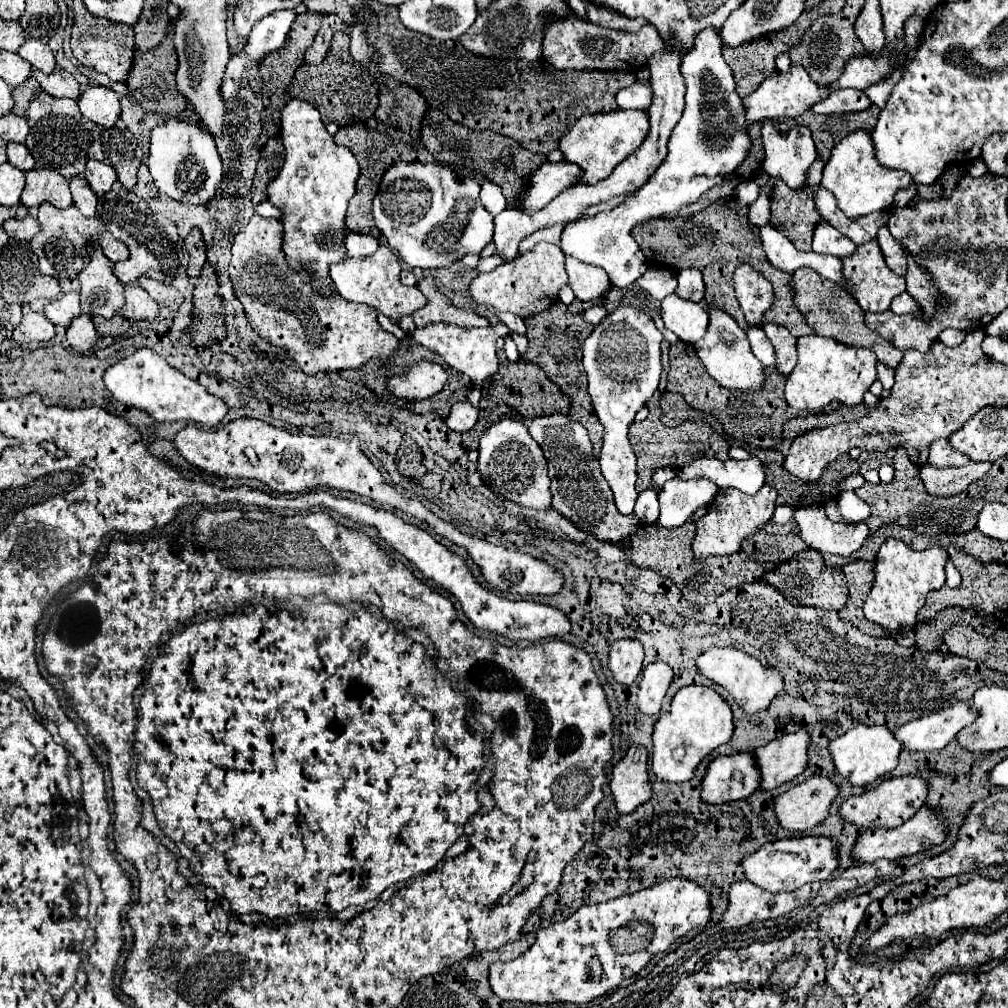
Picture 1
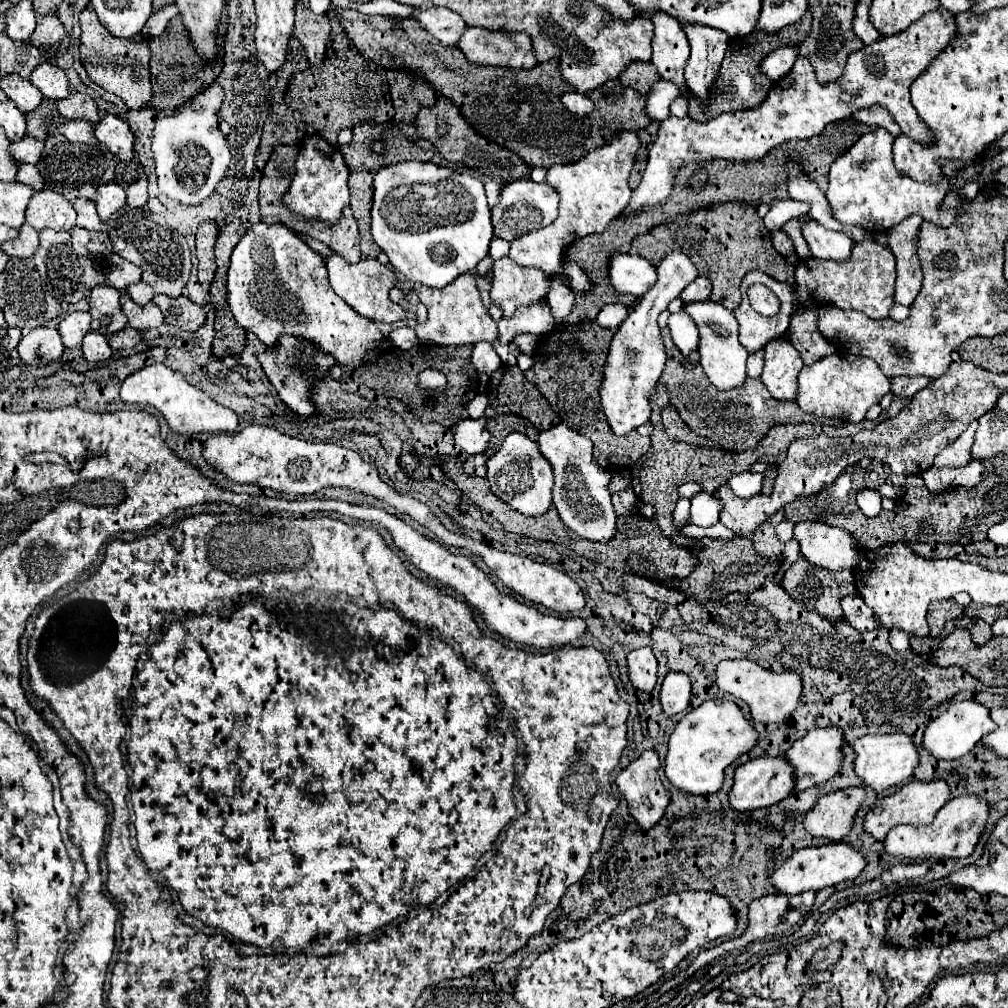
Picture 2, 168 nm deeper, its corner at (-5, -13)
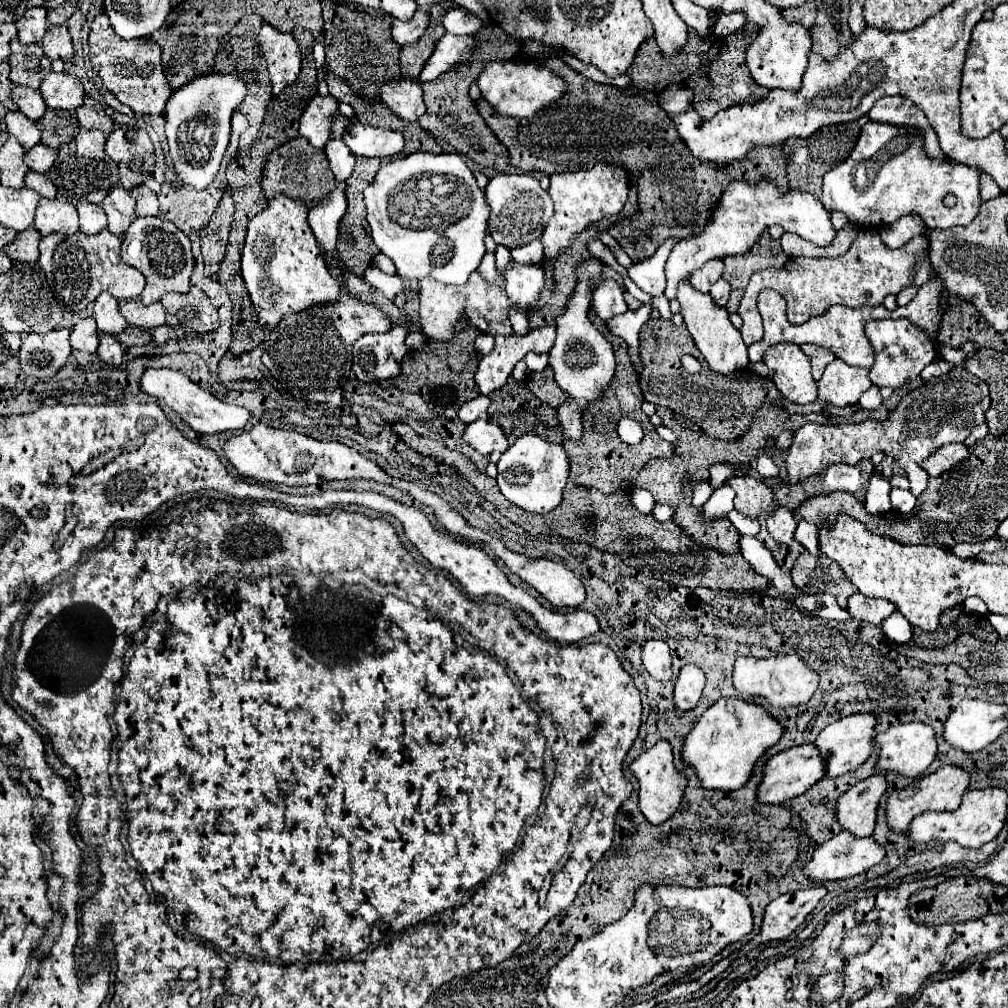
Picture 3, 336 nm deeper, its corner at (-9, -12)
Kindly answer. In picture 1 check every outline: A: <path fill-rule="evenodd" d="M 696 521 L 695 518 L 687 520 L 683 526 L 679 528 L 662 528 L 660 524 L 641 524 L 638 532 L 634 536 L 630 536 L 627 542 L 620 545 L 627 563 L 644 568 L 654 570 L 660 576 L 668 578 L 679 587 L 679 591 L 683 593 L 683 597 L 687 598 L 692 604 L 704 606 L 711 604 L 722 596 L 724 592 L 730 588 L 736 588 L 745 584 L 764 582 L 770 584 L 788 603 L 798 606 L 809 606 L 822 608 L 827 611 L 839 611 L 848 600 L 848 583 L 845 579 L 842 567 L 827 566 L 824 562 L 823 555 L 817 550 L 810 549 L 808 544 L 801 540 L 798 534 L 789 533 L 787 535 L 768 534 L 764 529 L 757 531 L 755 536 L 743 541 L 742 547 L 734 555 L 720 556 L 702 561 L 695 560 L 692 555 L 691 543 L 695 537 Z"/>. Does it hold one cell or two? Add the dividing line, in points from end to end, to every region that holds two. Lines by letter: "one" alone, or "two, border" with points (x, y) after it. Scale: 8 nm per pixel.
A: two, border (809, 549), (801, 551), (771, 569), (761, 579), (762, 581)

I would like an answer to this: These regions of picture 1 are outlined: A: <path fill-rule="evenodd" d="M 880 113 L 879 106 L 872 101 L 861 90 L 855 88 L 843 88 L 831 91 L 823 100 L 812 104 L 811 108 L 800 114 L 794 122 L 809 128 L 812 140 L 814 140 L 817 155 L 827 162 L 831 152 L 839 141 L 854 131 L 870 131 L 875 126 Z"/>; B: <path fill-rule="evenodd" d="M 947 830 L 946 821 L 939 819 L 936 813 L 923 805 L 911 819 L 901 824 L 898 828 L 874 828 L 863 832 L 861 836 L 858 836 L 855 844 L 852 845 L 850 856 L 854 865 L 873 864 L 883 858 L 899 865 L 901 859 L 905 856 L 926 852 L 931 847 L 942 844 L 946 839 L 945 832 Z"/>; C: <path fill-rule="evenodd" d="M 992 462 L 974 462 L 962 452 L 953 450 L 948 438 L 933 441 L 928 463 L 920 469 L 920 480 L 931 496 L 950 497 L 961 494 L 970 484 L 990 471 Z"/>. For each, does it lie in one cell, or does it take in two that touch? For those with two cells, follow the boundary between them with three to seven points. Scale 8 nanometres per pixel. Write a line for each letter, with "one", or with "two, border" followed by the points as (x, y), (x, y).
A: two, border (871, 102), (869, 107), (849, 113), (821, 114), (808, 110)
B: one
C: two, border (972, 461), (968, 461), (961, 466), (947, 467), (937, 467), (928, 463)

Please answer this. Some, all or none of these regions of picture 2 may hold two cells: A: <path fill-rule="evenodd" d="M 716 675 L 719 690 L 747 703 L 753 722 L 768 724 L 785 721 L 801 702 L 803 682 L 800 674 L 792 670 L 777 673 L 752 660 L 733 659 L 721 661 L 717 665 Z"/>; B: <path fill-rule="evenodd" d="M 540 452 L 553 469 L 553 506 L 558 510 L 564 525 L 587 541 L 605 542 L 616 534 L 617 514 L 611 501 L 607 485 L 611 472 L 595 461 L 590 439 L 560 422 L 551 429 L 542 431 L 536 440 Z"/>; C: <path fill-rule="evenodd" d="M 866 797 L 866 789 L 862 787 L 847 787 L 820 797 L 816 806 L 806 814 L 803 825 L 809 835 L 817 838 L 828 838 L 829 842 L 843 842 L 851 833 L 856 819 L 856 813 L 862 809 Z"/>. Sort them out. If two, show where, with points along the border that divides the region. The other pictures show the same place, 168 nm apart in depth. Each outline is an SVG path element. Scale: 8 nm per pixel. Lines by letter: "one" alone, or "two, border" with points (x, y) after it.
A: one
B: one
C: one

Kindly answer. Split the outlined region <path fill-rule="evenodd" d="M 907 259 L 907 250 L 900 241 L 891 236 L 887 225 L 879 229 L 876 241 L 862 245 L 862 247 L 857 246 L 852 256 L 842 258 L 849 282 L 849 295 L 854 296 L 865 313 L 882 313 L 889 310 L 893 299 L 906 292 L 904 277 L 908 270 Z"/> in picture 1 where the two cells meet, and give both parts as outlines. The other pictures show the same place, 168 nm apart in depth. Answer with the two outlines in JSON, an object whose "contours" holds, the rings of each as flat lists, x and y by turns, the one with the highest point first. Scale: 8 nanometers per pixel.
{"contours":[[[887,225,879,229,876,242,879,243,886,266,893,270,893,272,905,277,908,270,907,250,901,245,900,241,895,240,891,236]],[[876,241,862,247,857,246,855,253,848,258,842,258,842,262,849,282,849,295,854,296,865,313,882,313,889,310,893,299,906,292,906,279,886,266,881,248]]]}

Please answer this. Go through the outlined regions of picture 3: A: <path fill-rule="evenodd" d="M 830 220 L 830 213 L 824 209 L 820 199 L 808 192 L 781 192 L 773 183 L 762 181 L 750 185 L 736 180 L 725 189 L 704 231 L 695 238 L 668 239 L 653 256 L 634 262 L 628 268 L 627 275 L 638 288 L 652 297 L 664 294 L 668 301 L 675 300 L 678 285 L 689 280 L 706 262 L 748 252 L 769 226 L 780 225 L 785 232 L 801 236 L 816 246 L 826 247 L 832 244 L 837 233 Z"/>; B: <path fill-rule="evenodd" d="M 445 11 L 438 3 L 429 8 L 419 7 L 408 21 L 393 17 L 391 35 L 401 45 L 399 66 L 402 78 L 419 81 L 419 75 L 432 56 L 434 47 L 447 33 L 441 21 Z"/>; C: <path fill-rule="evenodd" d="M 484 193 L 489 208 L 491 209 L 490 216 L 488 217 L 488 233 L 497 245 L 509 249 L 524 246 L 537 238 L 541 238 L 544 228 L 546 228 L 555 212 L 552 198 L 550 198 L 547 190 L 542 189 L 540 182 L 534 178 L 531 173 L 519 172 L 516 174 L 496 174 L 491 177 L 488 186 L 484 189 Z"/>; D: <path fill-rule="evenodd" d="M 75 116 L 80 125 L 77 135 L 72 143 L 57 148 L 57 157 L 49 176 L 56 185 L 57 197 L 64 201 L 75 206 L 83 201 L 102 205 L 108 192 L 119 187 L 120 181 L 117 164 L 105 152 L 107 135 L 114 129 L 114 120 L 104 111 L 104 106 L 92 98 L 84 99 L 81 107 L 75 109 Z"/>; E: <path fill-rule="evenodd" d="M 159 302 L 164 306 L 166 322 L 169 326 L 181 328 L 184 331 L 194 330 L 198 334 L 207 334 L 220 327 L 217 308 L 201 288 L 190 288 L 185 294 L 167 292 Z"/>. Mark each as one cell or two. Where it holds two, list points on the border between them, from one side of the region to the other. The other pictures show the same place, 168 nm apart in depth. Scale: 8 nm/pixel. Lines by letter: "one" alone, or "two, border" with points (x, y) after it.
A: two, border (678, 240), (671, 247), (664, 264), (665, 286), (663, 293)
B: two, border (428, 8), (428, 23), (422, 34), (416, 41), (401, 45)
C: one
D: two, border (80, 128), (99, 129), (106, 135)
E: one

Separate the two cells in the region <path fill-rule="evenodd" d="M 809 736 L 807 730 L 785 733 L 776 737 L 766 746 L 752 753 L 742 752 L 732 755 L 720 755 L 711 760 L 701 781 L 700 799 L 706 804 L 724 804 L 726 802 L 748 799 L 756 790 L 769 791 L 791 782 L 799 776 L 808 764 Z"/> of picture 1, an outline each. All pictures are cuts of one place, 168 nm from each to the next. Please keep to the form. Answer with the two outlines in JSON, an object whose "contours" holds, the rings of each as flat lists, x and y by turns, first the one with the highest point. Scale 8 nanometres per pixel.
{"contours":[[[807,730,785,733,752,752,760,774,758,790,769,791,791,782,808,764]],[[752,753,720,755,709,762,704,772,700,799,714,805,748,799,759,784,760,774]]]}

